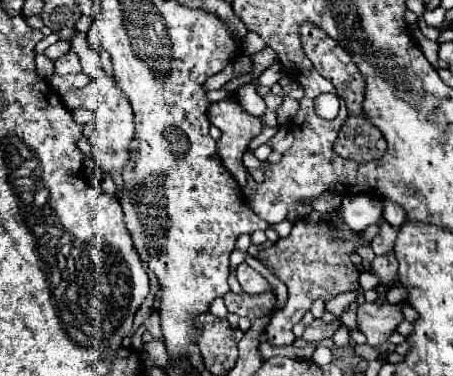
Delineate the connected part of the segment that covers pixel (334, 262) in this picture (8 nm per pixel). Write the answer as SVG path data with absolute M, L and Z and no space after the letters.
M311 212L303 218L299 218L291 234L287 238L281 238L271 248L265 248L259 252L261 262L267 264L267 268L289 288L289 300L283 310L275 312L271 316L271 324L267 326L267 340L273 346L293 344L293 326L301 322L305 312L311 308L315 300L331 300L341 292L357 290L359 282L359 270L351 260L351 254L359 246L367 246L369 240L363 234L357 234L349 230L343 222L343 218L337 212Z

